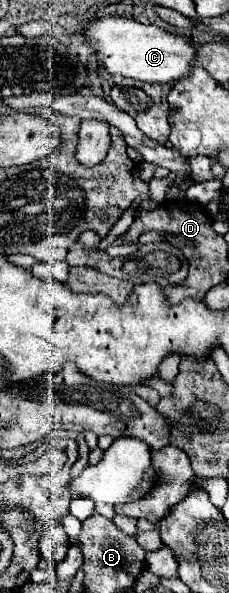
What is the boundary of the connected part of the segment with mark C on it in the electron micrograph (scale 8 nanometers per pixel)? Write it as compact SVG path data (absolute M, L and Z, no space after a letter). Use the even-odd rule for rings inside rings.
M108 16L90 22L84 28L84 38L90 42L98 62L108 74L120 74L140 82L176 82L188 74L194 58L194 48L184 36L170 34L156 26L144 26L122 16Z

